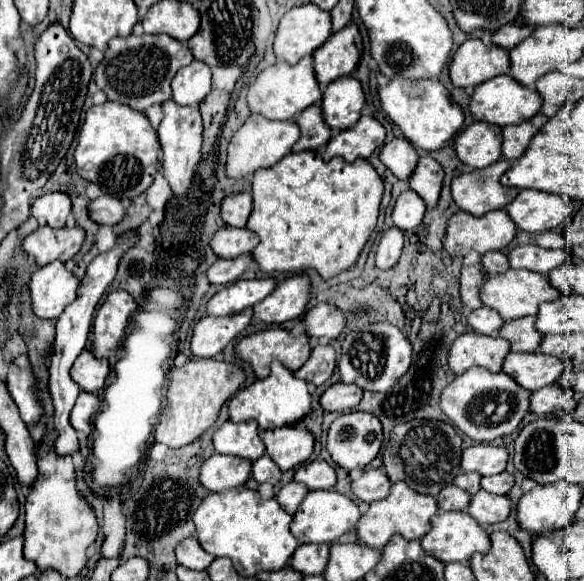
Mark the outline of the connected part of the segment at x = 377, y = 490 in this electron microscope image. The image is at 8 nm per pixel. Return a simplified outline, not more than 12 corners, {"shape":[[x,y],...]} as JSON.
{"shape":[[367,469],[351,489],[361,501],[385,499],[391,481],[383,469]]}

